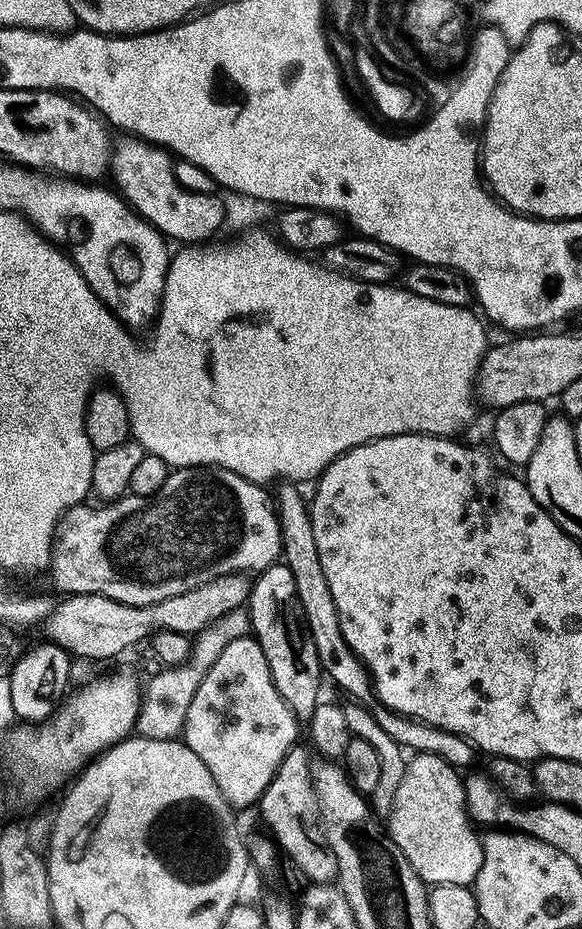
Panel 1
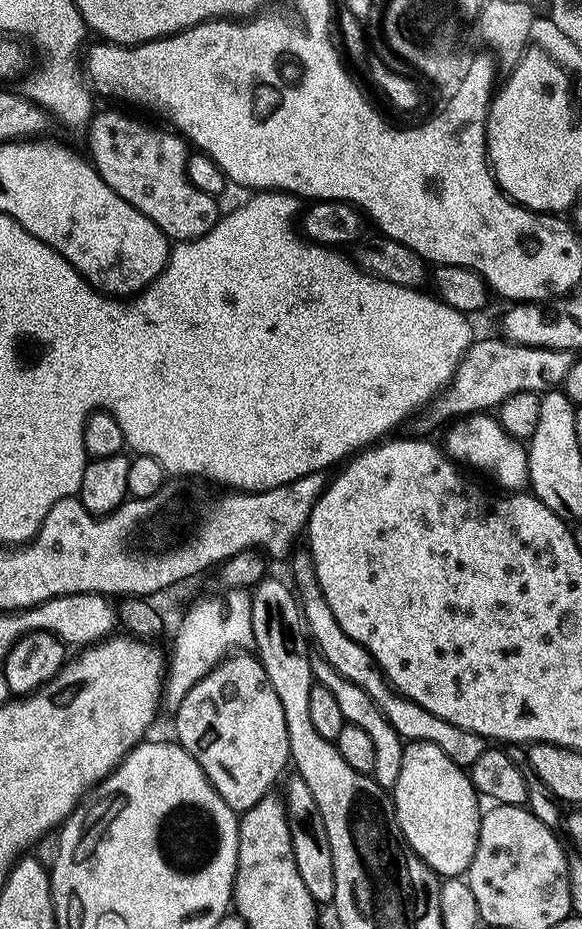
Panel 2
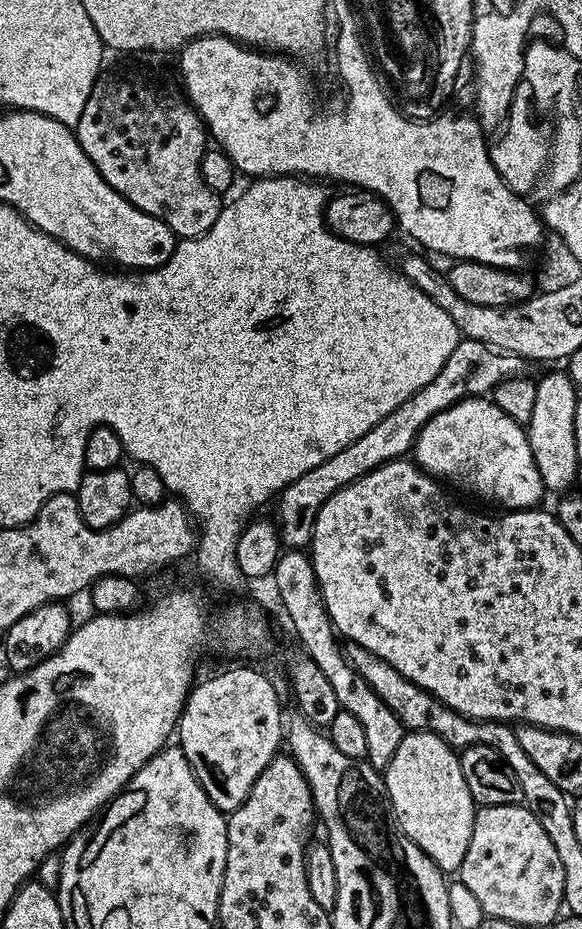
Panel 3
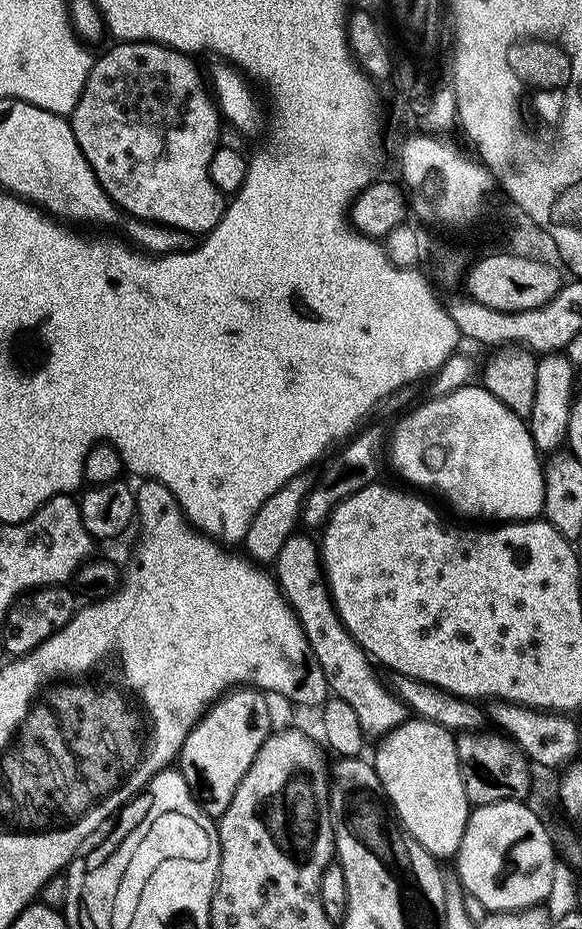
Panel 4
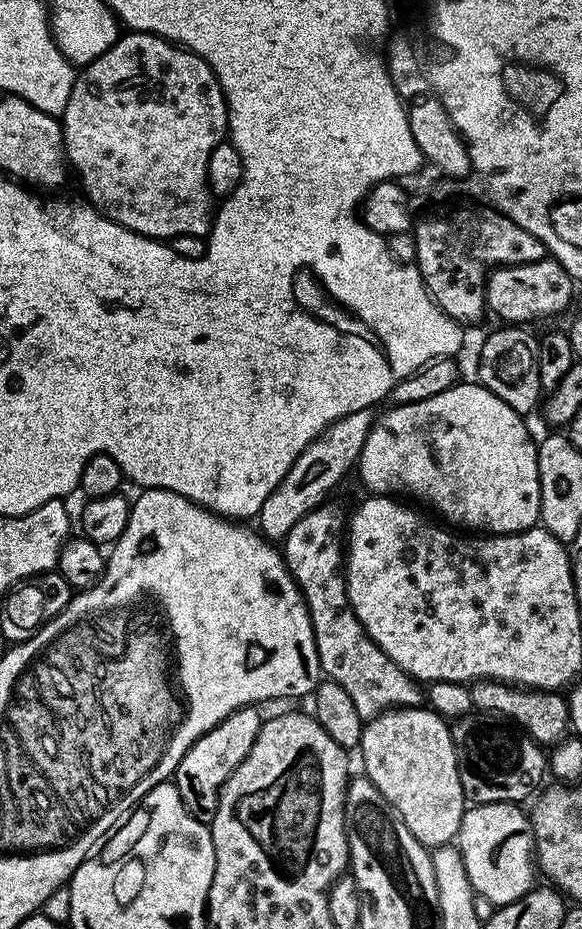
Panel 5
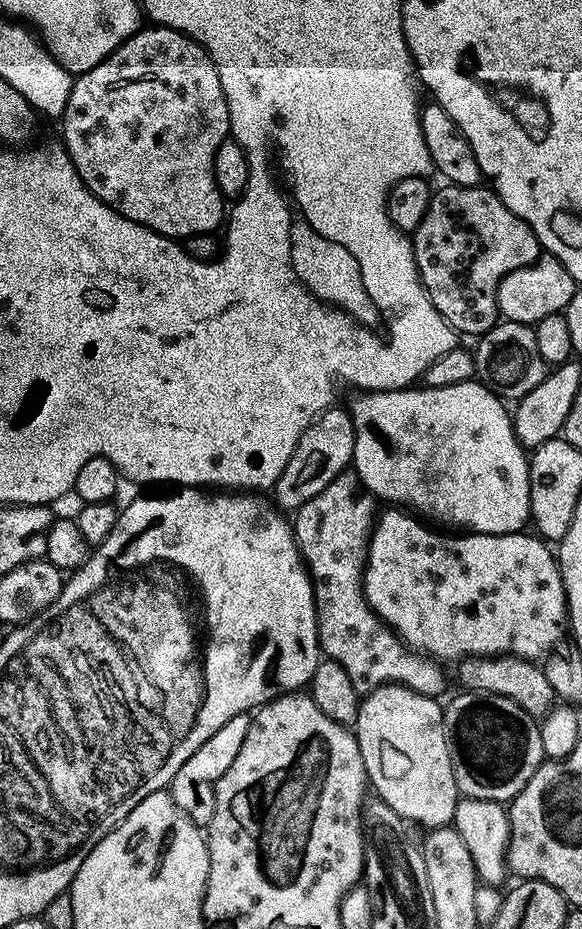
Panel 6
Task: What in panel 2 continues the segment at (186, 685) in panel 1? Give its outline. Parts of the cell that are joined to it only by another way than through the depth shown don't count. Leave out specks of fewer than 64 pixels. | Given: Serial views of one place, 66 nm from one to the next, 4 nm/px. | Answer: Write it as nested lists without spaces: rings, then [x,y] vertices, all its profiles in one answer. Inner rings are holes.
[[[233,587],[227,591],[225,606],[220,599],[210,596],[200,596],[189,602],[174,636],[172,656],[169,655],[162,681],[164,688],[169,684],[191,684],[194,687],[229,656],[256,652],[252,592],[247,588]]]

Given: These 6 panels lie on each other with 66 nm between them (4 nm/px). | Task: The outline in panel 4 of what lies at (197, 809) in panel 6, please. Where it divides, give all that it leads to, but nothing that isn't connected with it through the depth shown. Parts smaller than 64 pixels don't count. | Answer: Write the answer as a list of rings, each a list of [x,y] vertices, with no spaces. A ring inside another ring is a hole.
[[[251,686],[225,695],[184,740],[178,757],[179,771],[184,773],[200,807],[213,818],[219,818],[226,806],[230,806],[246,770],[250,770],[261,746],[273,731],[272,712],[264,699],[265,693]]]

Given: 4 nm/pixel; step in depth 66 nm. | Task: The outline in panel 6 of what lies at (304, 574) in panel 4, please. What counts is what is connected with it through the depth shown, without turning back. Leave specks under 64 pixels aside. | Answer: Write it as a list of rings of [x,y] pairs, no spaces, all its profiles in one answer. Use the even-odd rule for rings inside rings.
[[[343,474],[295,513],[296,544],[304,557],[308,574],[312,578],[312,592],[316,595],[316,633],[320,635],[320,651],[327,659],[340,663],[345,668],[358,693],[370,693],[384,684],[403,684],[405,688],[412,688],[423,696],[436,698],[444,688],[443,678],[432,676],[432,668],[424,661],[425,657],[409,650],[395,631],[377,616],[364,597],[368,542],[372,538],[374,517],[378,512],[375,503],[377,501],[371,492],[361,487],[351,475]]]

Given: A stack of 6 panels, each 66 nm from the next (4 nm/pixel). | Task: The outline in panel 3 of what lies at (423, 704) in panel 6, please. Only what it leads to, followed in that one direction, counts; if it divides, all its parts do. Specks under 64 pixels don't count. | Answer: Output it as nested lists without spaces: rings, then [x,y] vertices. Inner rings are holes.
[[[409,731],[402,738],[402,742],[398,742],[398,750],[394,750],[394,758],[390,758],[382,775],[388,791],[388,803],[391,811],[396,811],[394,820],[400,831],[405,832],[440,867],[441,872],[459,873],[466,858],[466,846],[470,846],[470,834],[474,830],[478,805],[466,786],[466,778],[462,778],[462,766],[457,749],[442,742],[438,734]]]

